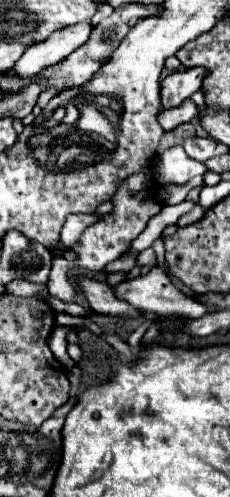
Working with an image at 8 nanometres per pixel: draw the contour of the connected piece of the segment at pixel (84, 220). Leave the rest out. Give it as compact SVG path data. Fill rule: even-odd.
M69 214L63 230L61 230L61 242L67 246L73 246L75 240L83 234L83 228L91 226L95 220L101 220L101 216L95 214Z

